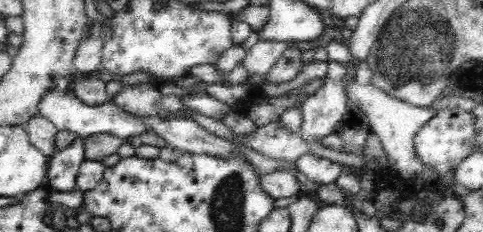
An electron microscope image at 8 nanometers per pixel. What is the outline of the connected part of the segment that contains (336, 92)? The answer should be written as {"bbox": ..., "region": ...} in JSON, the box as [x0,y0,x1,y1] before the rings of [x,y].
{"bbox":[298,59,356,143],"region":[[[328,59],[321,89],[302,103],[298,132],[301,140],[320,143],[320,139],[334,133],[337,122],[343,124],[342,117],[349,106],[343,90],[343,79],[353,73],[356,73],[353,65],[343,65]]]}

